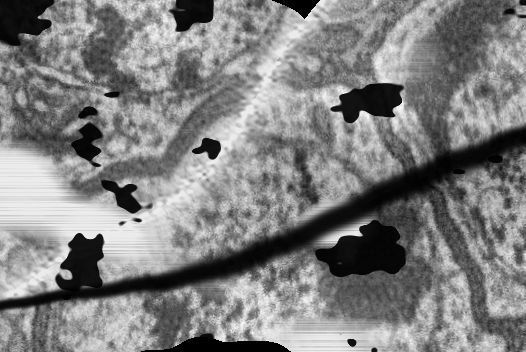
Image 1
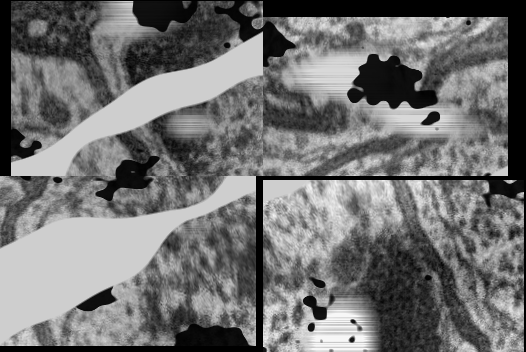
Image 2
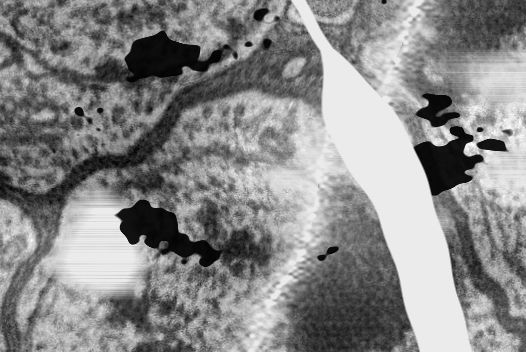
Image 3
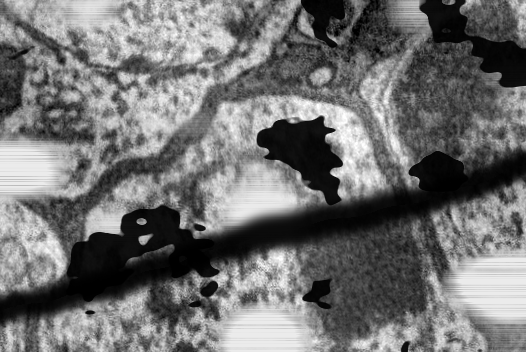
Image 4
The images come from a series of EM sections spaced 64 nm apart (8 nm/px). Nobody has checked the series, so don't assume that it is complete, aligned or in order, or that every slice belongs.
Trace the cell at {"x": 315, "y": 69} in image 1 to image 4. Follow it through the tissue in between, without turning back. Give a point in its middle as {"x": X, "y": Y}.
{"x": 323, "y": 75}

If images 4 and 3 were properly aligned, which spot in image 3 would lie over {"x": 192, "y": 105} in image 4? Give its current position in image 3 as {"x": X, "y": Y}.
{"x": 159, "y": 110}

